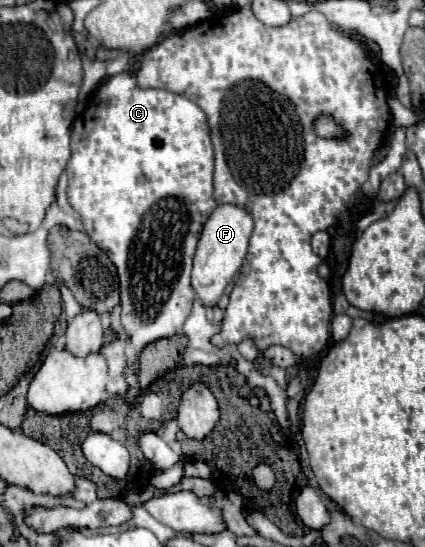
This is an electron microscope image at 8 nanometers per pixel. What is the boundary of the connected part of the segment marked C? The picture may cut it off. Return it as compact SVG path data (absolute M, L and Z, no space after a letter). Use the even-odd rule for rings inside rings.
M121 72L109 80L105 80L101 84L101 88L97 90L97 94L91 98L87 110L81 114L81 122L75 122L71 128L71 160L67 164L67 176L69 176L69 184L67 184L67 198L69 204L79 212L81 222L87 230L87 236L113 260L117 274L119 274L119 284L121 284L121 324L129 336L127 348L125 348L125 356L127 356L127 370L125 370L125 382L129 384L127 388L127 404L135 406L139 400L139 386L137 386L137 358L139 352L151 344L157 342L161 338L171 338L181 334L183 322L191 312L193 300L195 300L195 292L191 288L191 264L193 264L193 254L195 254L195 246L199 240L199 234L203 230L203 224L207 222L209 214L213 212L213 208L217 206L215 198L213 198L213 148L211 148L211 138L209 138L209 124L207 124L207 116L205 112L191 100L187 100L185 96L173 94L169 90L157 90L157 88L139 88L135 74L133 72Z

